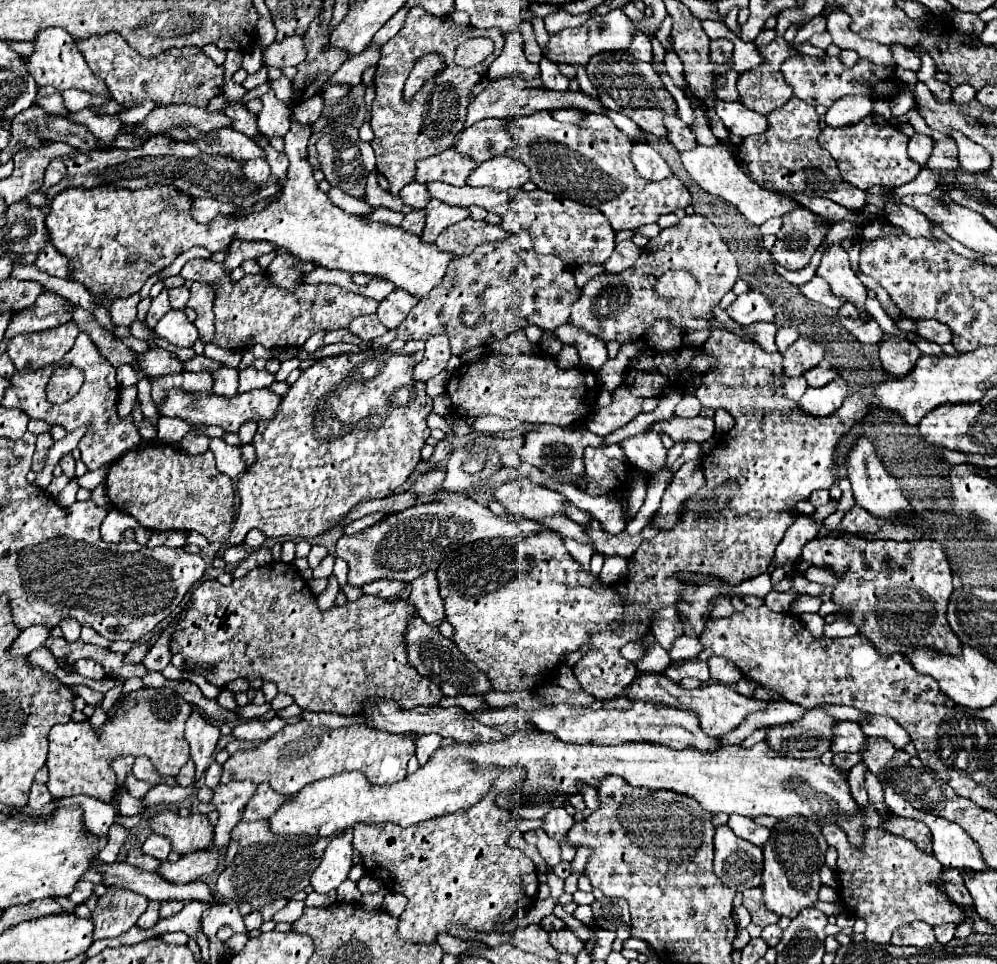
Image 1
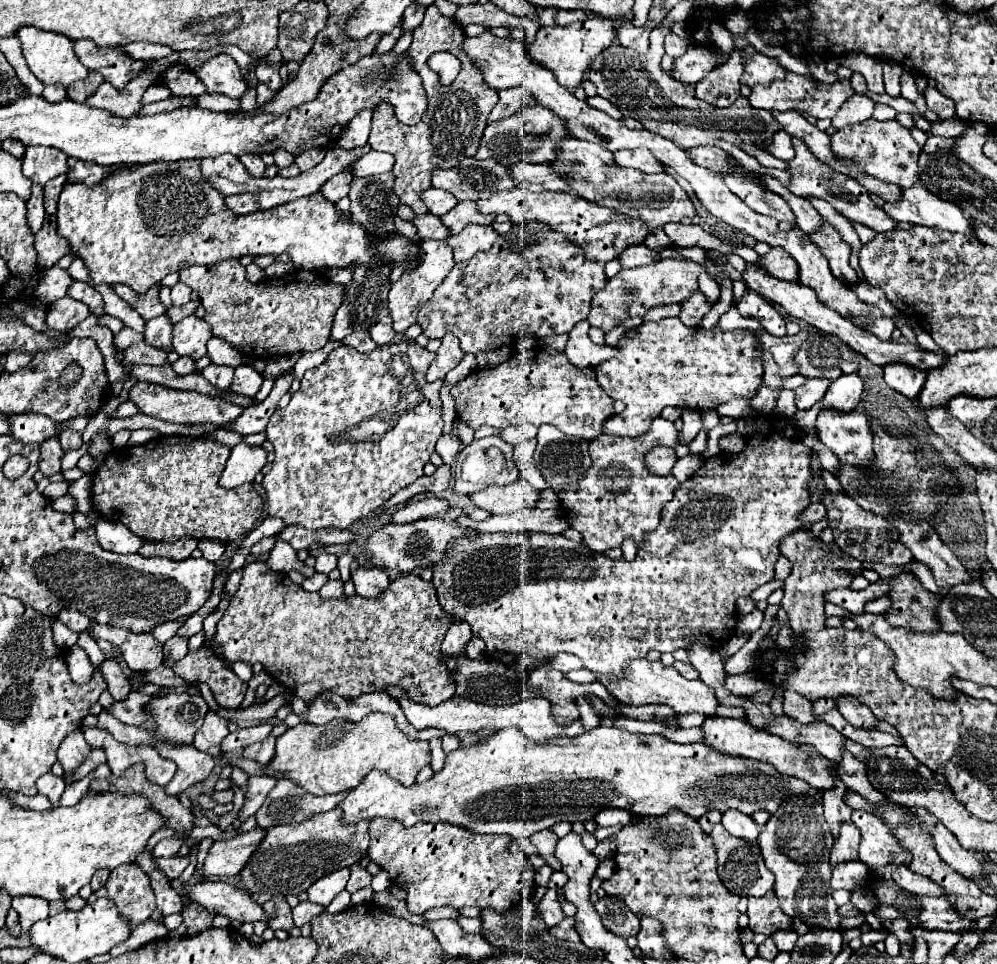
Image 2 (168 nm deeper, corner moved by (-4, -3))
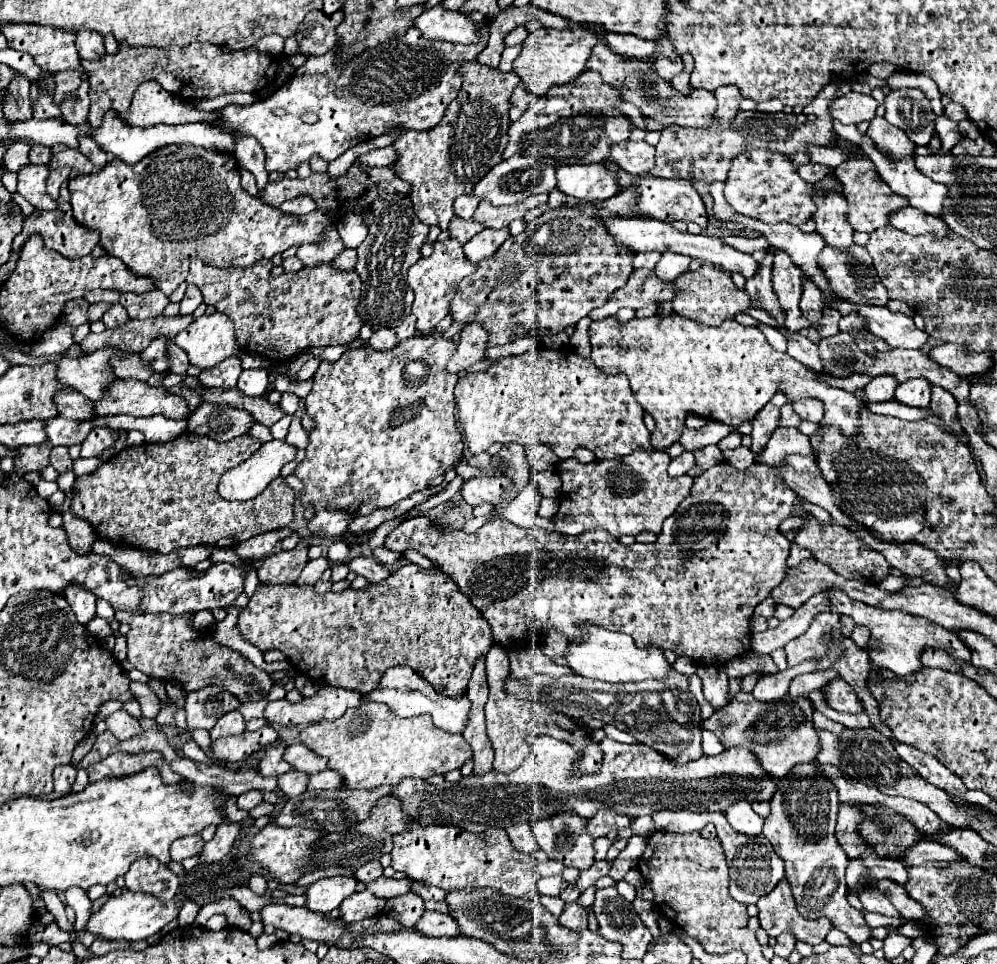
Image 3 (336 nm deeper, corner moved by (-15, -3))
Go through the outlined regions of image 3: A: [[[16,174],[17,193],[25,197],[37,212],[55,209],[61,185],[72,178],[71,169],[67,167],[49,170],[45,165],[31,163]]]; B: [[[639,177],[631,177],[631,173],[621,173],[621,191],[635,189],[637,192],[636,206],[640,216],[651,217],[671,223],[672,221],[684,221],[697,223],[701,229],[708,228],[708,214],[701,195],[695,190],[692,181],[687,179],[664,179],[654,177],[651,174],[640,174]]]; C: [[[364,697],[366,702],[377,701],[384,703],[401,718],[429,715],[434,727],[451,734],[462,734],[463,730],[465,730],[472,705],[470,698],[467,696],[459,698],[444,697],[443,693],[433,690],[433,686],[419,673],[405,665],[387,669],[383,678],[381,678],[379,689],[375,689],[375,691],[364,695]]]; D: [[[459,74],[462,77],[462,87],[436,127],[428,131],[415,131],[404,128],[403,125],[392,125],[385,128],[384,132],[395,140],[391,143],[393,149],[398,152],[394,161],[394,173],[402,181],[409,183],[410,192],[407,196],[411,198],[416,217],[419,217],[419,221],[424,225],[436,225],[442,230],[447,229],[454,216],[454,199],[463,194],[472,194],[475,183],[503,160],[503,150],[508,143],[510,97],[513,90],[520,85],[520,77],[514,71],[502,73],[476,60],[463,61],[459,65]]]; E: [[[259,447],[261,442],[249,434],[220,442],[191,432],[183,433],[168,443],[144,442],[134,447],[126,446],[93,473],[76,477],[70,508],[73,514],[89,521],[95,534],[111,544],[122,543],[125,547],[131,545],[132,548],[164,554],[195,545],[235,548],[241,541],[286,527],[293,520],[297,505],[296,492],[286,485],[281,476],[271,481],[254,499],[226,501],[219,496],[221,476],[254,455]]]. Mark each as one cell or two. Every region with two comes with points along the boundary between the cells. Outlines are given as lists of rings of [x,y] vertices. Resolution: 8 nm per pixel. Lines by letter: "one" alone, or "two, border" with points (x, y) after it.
A: two, border (50, 170), (45, 179), (45, 191), (55, 200)
B: one
C: one
D: one
E: one

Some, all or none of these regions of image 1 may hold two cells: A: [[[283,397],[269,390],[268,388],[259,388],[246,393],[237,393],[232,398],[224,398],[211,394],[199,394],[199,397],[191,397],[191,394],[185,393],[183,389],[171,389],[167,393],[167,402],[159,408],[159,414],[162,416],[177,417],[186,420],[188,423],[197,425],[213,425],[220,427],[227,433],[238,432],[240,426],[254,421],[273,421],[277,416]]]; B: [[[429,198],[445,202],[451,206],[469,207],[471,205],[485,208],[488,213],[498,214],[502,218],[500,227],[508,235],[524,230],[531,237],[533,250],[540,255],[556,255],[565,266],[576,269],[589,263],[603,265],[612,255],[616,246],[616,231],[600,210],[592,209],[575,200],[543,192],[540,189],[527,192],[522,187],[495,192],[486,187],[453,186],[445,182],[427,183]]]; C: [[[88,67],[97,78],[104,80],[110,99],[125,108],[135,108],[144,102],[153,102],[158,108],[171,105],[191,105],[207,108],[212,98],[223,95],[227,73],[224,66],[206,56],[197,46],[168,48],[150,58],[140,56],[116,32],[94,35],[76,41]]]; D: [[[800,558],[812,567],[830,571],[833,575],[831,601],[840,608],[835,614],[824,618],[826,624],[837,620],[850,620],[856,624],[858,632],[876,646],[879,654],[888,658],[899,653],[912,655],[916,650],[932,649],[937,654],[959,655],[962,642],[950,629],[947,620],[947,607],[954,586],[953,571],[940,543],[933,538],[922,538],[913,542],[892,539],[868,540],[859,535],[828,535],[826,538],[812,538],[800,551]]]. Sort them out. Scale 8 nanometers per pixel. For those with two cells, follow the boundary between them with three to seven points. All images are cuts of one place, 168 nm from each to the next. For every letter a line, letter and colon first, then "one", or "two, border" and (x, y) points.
A: one
B: one
C: one
D: one

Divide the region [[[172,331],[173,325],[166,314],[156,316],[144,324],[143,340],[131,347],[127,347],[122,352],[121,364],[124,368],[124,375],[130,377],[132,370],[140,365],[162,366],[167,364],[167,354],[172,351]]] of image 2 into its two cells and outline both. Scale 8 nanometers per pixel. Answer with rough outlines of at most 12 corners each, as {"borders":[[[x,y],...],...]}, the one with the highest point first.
{"borders":[[[166,314],[144,324],[143,341],[168,354],[172,322]],[[145,341],[122,352],[124,375],[140,365],[167,364],[167,354]]]}

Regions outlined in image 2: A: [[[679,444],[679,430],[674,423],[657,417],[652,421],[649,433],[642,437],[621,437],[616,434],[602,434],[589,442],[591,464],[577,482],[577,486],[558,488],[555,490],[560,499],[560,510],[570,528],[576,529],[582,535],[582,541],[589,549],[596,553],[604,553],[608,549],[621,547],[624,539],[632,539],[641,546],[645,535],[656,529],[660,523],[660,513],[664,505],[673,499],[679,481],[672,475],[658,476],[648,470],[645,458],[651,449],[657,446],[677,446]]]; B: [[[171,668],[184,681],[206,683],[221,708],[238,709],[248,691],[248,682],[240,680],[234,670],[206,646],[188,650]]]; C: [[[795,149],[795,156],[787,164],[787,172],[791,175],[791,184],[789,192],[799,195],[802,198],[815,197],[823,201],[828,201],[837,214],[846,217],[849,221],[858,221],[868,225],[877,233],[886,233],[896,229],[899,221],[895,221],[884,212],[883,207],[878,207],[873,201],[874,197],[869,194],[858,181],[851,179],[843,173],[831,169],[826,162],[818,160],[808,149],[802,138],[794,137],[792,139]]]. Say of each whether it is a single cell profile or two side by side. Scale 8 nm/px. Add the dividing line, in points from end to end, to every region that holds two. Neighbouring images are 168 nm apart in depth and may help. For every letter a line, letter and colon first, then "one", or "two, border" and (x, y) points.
A: one
B: one
C: one

